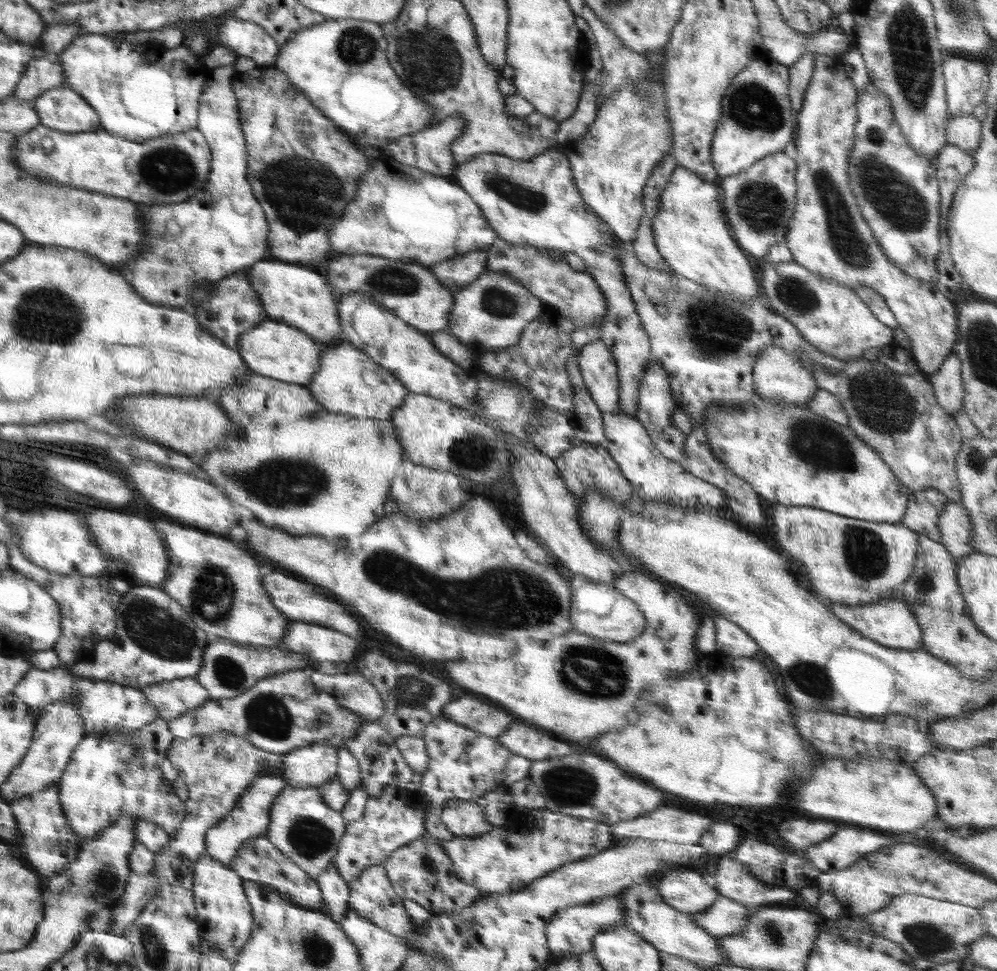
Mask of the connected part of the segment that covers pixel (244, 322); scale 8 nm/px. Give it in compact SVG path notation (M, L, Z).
M248 269L236 271L216 281L213 296L208 301L203 301L200 307L194 307L194 309L194 316L202 328L226 343L228 348L233 349L237 348L238 338L241 335L269 320L269 316L259 300L259 295L250 285Z

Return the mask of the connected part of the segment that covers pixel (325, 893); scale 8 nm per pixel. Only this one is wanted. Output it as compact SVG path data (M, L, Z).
M334 864L322 871L315 881L322 891L324 915L330 917L333 922L340 923L349 910L350 887L348 881L340 875L338 867Z

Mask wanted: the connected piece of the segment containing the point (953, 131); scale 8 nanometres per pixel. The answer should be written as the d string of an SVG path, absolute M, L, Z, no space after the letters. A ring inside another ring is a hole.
M972 115L950 116L946 125L947 142L972 153L981 141L981 120Z

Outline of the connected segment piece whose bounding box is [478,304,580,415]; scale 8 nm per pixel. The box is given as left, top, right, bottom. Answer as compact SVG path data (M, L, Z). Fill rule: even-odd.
M543 304L538 316L524 328L518 344L486 351L481 354L478 367L493 378L513 378L549 408L566 415L574 408L574 393L571 392L570 376L566 370L569 359L577 362L579 356L580 349L572 343L572 334L576 330L577 326L567 316L557 314L554 308Z

